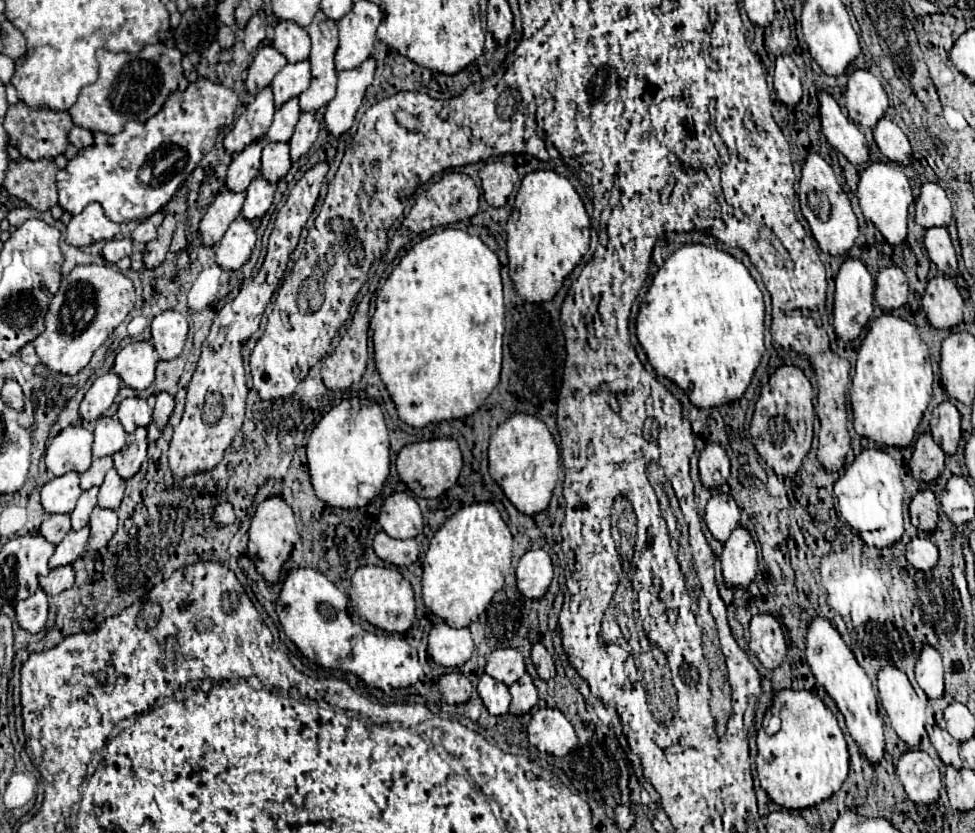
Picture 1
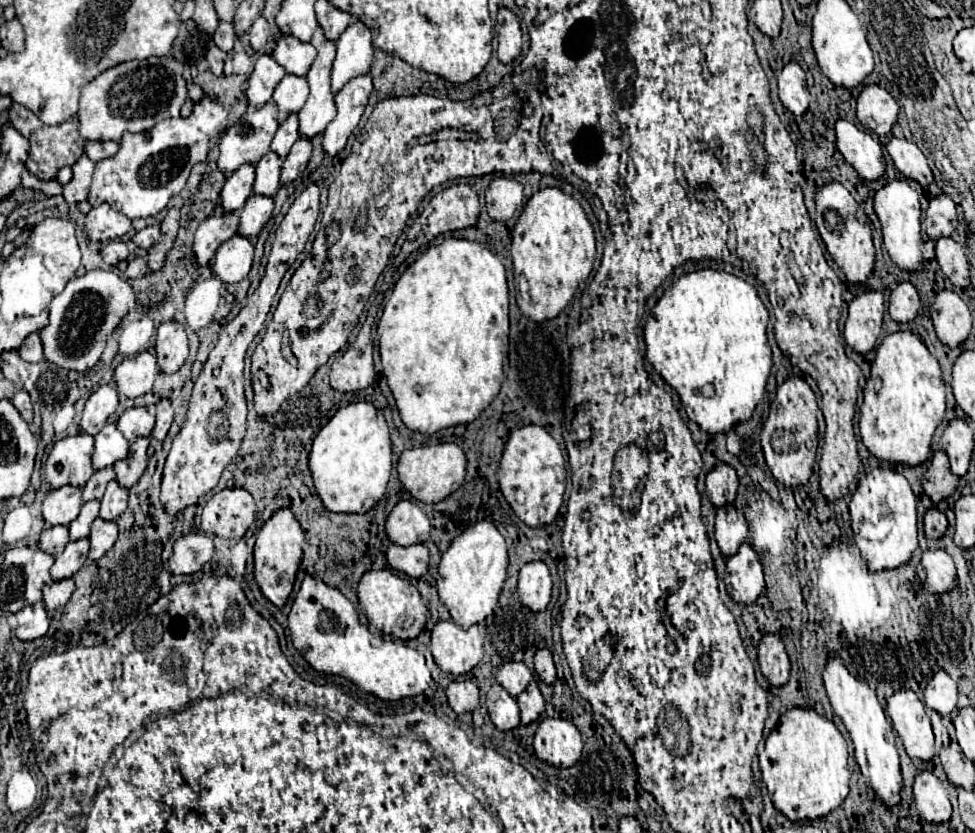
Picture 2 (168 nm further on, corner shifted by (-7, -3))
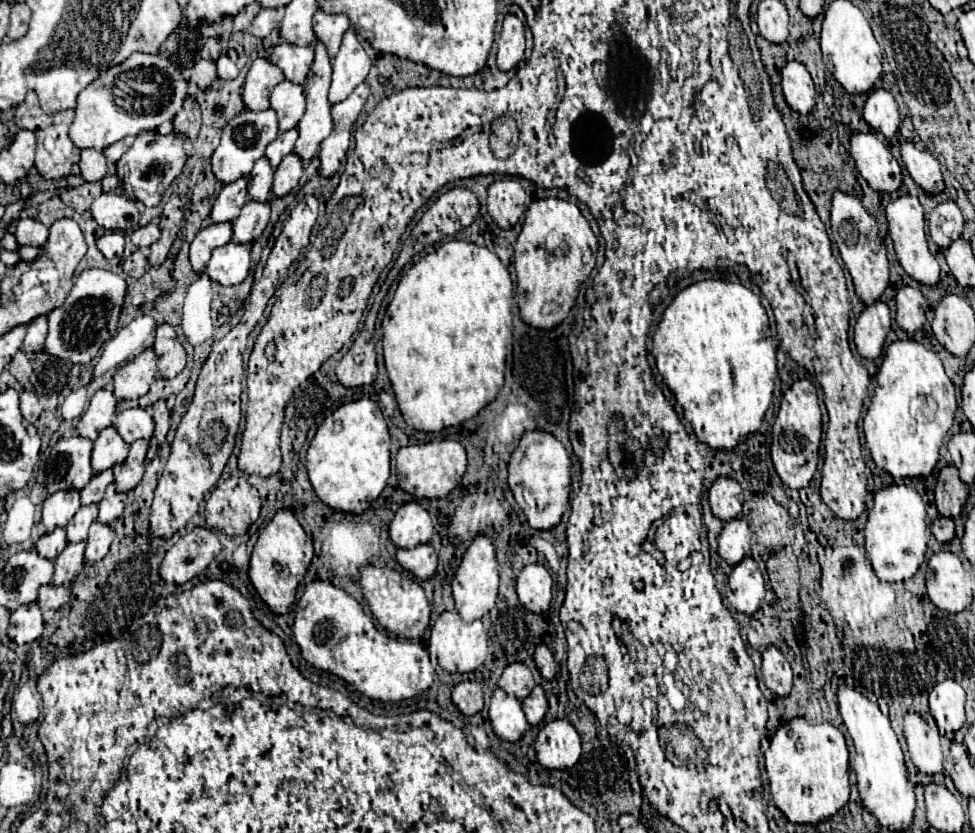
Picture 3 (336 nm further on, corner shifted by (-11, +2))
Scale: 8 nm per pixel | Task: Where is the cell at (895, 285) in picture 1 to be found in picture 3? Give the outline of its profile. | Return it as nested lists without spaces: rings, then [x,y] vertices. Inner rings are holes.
[[[902,287],[896,295],[896,303],[898,303],[896,323],[900,329],[912,333],[924,325],[926,321],[924,313],[928,309],[928,301],[924,299],[918,287]]]

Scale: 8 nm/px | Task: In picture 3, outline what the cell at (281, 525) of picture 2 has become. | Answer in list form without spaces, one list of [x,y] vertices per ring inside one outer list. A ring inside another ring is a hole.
[[[282,509],[274,515],[274,519],[262,529],[254,551],[250,559],[250,581],[256,589],[256,593],[264,599],[264,603],[270,607],[274,613],[288,613],[294,605],[296,597],[296,587],[306,575],[306,569],[312,561],[314,549],[312,549],[312,539],[306,535],[298,519],[290,509]]]

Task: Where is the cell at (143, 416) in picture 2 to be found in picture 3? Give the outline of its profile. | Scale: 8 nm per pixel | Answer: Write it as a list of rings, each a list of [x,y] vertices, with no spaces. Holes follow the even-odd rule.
[[[126,409],[116,415],[114,427],[126,443],[134,443],[136,439],[150,439],[154,433],[154,419],[146,409]]]

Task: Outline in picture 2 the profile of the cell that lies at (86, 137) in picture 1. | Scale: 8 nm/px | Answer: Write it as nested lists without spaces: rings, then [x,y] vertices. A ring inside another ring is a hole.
[[[86,142],[86,156],[94,162],[116,156],[118,142]]]

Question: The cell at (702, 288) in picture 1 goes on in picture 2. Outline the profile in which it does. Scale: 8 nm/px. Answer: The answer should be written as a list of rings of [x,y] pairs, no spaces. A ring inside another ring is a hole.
[[[710,268],[696,270],[680,276],[662,294],[662,298],[650,312],[644,326],[646,358],[652,368],[664,378],[664,382],[678,392],[688,418],[712,436],[722,434],[728,432],[734,424],[750,420],[754,408],[764,396],[766,382],[772,370],[772,350],[766,338],[766,324],[768,310],[752,284],[728,272],[718,272]],[[704,384],[714,384],[716,394],[712,398],[702,396],[700,388]]]

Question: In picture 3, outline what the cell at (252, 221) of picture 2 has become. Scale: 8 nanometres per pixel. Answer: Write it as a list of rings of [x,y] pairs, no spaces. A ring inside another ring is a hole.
[[[250,199],[242,207],[238,219],[232,221],[234,241],[236,243],[252,243],[254,239],[258,239],[262,235],[264,227],[268,225],[268,219],[270,219],[270,205]]]

